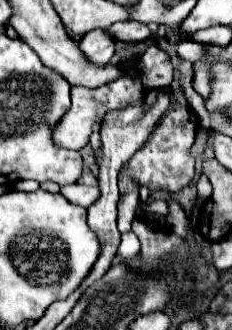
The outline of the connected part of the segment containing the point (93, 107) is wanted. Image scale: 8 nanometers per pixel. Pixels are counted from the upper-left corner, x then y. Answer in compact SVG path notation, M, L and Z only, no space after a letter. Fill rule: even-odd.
M128 76L116 82L110 82L106 86L100 86L96 90L72 86L72 108L64 114L60 124L52 130L54 142L68 150L82 150L94 132L94 124L102 124L104 114L108 114L108 110L120 110L120 106L128 106L128 102L136 102L140 94L146 94L142 82L138 78L128 78Z

